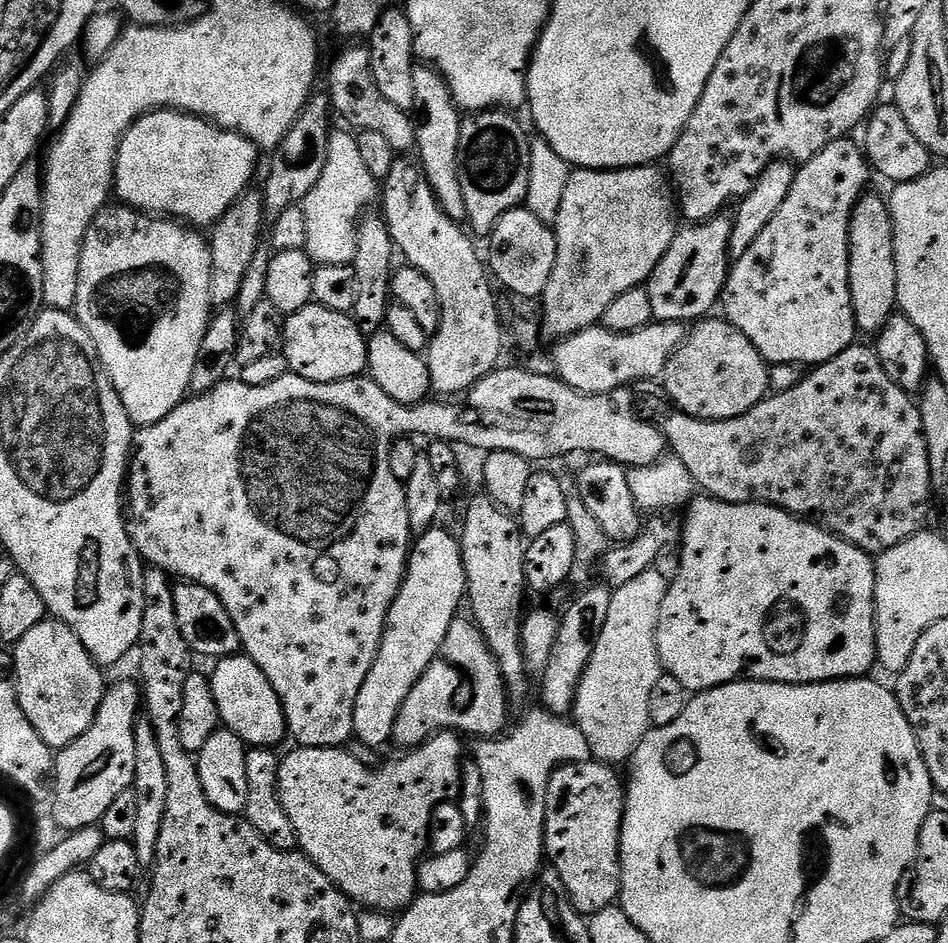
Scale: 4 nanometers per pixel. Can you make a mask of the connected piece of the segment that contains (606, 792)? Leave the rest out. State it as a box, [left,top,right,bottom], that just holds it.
[544,759,626,918]

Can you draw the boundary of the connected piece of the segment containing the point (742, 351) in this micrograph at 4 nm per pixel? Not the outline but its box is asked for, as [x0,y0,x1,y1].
[662,318,769,420]

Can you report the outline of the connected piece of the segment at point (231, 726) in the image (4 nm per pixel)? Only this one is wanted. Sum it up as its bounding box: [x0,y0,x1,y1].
[210,654,288,748]

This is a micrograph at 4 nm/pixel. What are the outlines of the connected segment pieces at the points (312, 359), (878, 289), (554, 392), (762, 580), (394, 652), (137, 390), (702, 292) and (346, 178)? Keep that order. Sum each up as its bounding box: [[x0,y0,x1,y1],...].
[[282,302,368,384],[848,194,897,334],[460,366,666,469],[656,494,878,694],[352,526,466,748],[74,206,214,426],[646,214,733,324],[302,131,382,265]]

